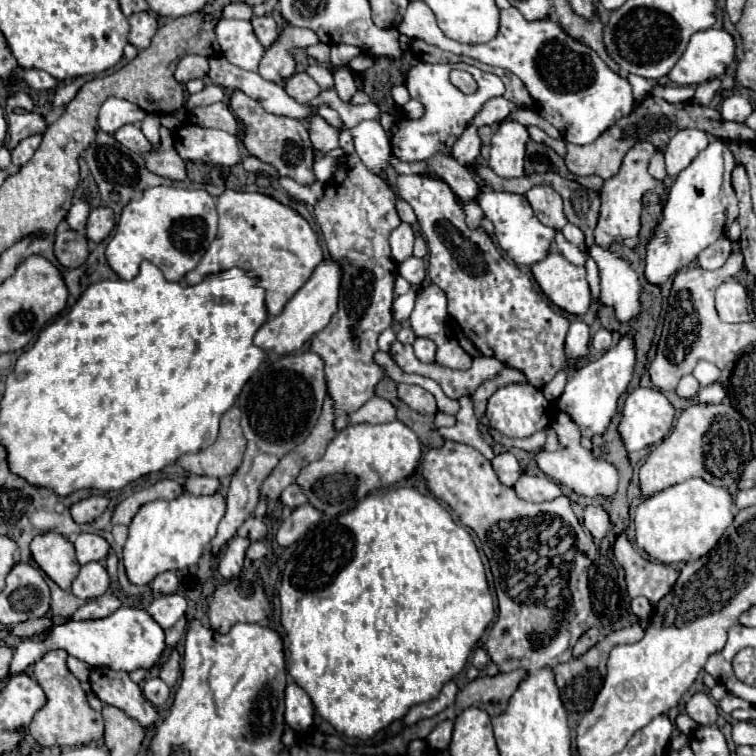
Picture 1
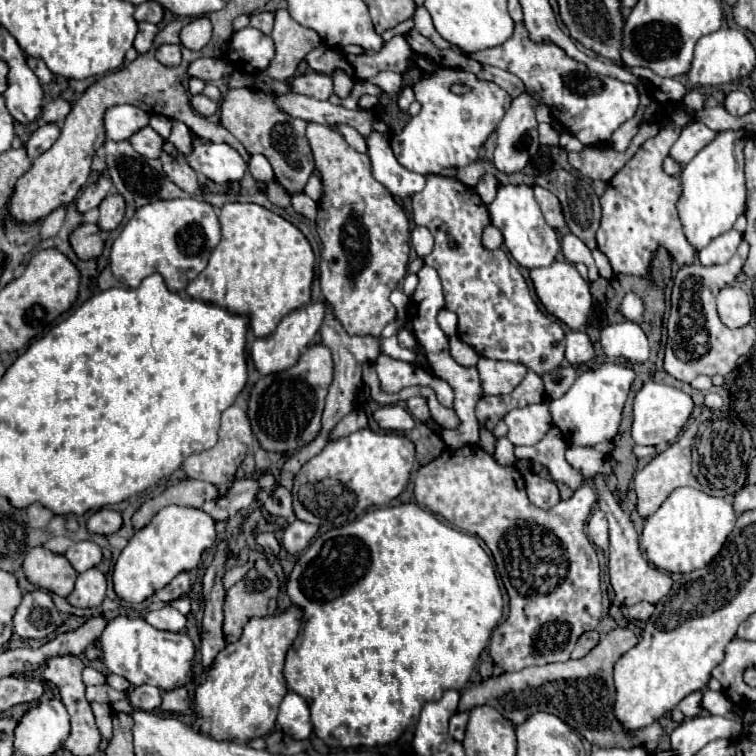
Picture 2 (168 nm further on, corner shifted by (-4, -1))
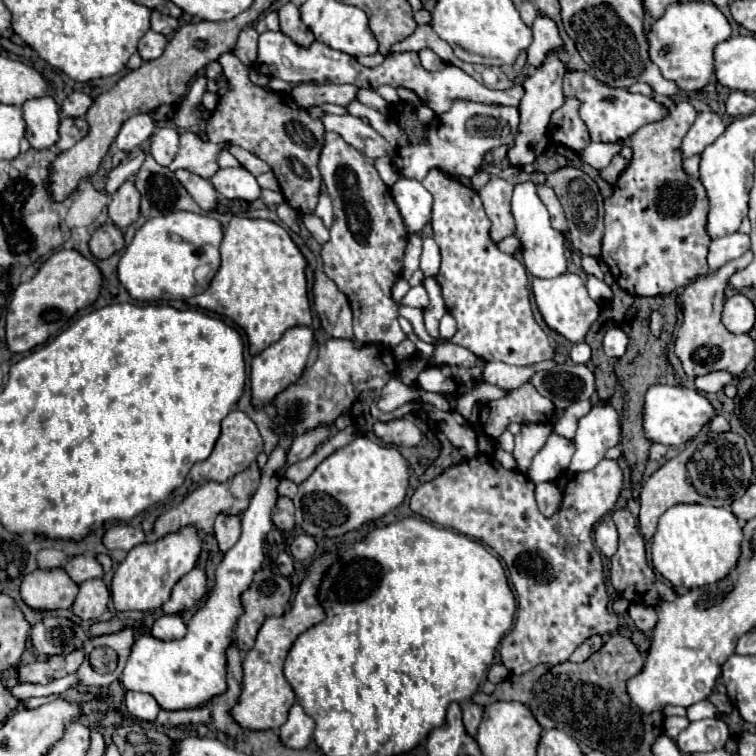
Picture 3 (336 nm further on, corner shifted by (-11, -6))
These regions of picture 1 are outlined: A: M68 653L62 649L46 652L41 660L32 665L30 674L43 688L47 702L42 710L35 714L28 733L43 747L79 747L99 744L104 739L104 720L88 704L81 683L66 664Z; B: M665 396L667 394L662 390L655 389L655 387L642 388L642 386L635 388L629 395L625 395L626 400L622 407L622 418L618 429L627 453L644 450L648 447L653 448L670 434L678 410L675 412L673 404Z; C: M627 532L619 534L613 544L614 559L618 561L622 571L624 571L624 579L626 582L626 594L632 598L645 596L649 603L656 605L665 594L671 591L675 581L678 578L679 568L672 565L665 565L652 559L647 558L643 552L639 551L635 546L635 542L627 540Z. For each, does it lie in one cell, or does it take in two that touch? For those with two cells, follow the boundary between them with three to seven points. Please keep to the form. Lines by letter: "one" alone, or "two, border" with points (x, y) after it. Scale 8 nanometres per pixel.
A: one
B: one
C: one

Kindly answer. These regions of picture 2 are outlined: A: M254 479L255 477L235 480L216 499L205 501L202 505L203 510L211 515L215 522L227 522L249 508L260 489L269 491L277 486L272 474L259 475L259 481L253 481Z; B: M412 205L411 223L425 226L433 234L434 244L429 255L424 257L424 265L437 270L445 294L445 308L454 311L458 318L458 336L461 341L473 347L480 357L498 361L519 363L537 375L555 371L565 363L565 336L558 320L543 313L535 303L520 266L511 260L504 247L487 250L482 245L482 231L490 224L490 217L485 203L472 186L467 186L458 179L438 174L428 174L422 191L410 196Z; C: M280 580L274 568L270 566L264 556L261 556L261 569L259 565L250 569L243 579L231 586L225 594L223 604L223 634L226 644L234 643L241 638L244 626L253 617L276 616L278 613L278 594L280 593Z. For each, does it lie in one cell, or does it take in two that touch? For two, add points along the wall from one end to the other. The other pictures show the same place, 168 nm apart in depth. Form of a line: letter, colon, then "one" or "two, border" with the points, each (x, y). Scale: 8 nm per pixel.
A: one
B: one
C: one

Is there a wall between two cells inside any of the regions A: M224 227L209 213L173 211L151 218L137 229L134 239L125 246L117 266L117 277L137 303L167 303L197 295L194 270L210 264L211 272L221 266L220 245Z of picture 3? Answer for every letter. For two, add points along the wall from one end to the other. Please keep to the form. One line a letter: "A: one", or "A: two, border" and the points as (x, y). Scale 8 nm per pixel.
A: one

